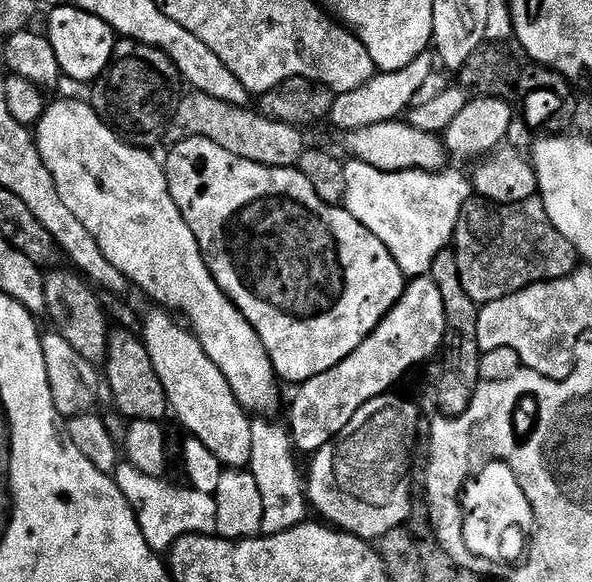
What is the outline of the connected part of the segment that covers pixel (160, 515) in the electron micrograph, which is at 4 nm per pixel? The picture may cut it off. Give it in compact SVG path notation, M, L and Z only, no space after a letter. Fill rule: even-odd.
M126 461L115 468L113 478L125 501L129 501L145 541L156 553L170 552L172 545L186 535L215 535L217 505L214 495L194 491L190 485L174 487L166 478L149 477Z

